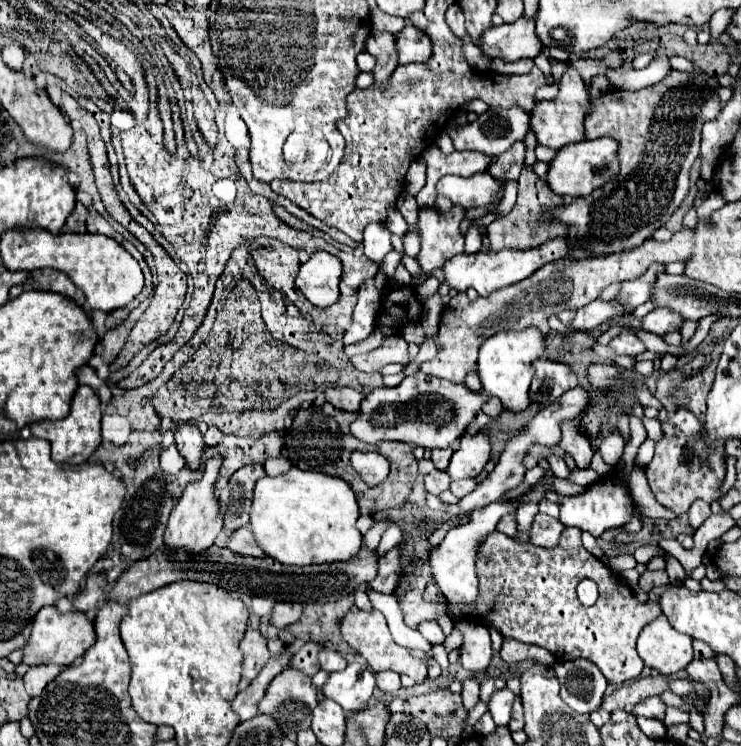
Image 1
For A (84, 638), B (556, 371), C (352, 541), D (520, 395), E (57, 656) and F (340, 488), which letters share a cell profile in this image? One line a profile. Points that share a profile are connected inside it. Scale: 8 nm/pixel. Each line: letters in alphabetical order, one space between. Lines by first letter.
A E
B
C F
D

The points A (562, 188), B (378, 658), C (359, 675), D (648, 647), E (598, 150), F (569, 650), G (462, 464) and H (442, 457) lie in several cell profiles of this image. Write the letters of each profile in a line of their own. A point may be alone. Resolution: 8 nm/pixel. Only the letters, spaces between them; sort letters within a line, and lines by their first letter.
A E
B
C
D
F
G
H

